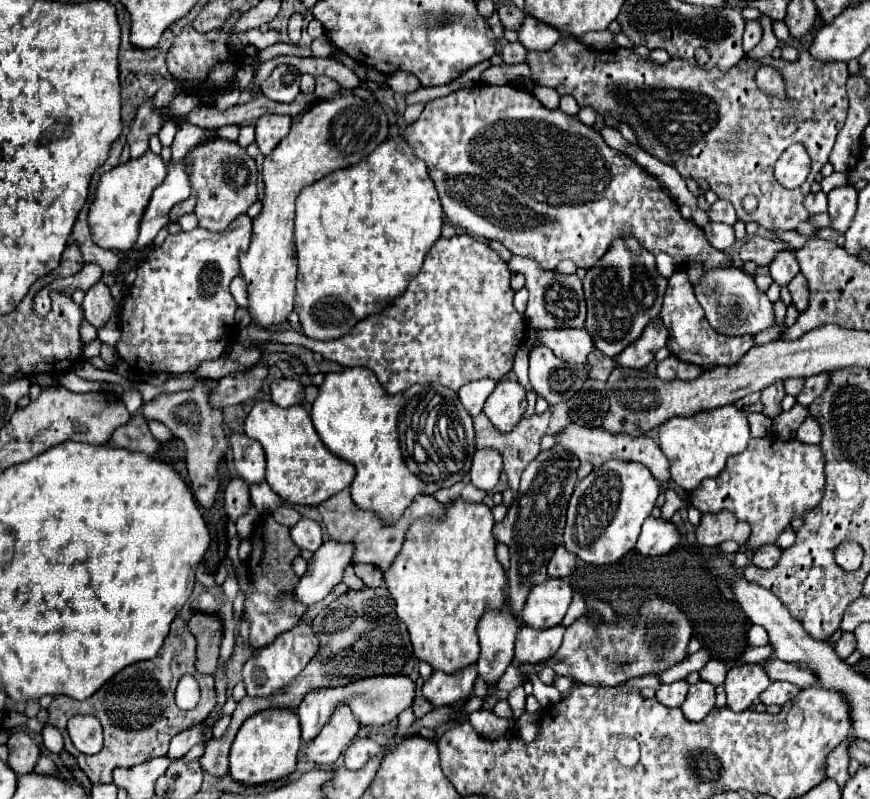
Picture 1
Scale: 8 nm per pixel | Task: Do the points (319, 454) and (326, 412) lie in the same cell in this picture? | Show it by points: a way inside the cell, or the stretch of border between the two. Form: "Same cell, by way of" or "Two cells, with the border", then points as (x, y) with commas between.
Two cells, with the border (310, 413), (314, 428), (322, 442), (328, 447), (328, 450), (355, 466), (356, 477), (349, 488)

